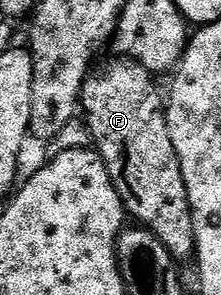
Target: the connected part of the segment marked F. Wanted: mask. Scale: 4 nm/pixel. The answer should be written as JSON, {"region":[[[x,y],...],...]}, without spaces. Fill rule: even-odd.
{"region":[[[122,63],[111,69],[102,69],[91,72],[82,88],[80,102],[81,112],[86,113],[86,125],[94,136],[93,144],[96,152],[102,156],[103,163],[108,167],[112,183],[125,205],[127,214],[134,217],[139,226],[145,227],[168,247],[168,251],[175,261],[185,263],[195,256],[194,224],[192,211],[188,203],[188,195],[184,187],[184,175],[180,171],[180,163],[176,151],[172,147],[172,139],[166,122],[166,101],[158,94],[154,86],[155,74],[149,73],[143,65],[137,63]]]}

